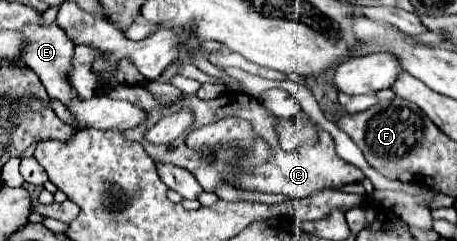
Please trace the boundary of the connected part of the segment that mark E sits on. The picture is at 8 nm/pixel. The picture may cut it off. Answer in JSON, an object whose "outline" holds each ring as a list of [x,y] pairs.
{"outline":[[[53,23],[49,27],[41,27],[41,25],[27,25],[25,29],[19,31],[25,37],[25,53],[21,53],[21,61],[33,69],[37,73],[37,77],[41,79],[41,83],[45,85],[49,97],[59,99],[61,103],[75,99],[75,91],[69,87],[69,83],[65,81],[65,73],[71,67],[71,57],[73,57],[73,49],[75,45],[69,41],[69,37],[65,35],[65,31]]]}

